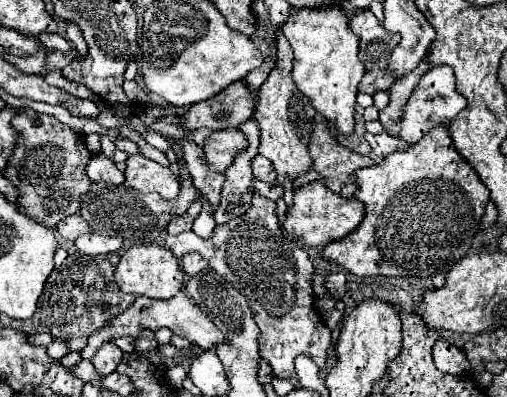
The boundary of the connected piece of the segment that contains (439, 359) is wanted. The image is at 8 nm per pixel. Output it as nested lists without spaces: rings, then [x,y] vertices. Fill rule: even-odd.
[[[440,338],[434,348],[434,364],[436,368],[440,368],[440,372],[444,374],[452,374],[452,376],[466,376],[470,374],[470,362],[468,358],[464,358],[464,352],[456,346],[452,346],[450,342],[446,342],[444,338]]]

